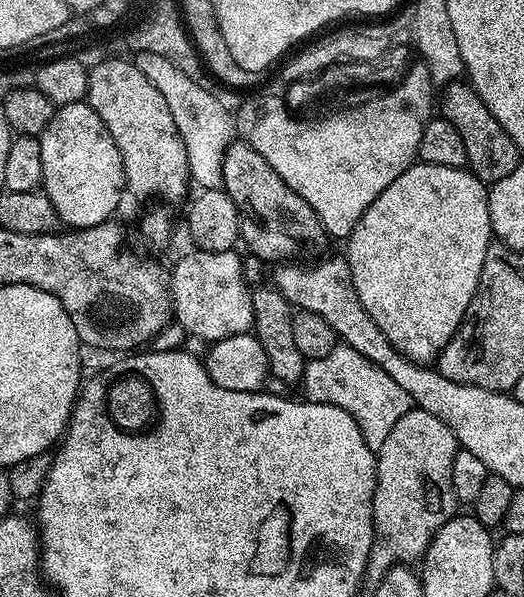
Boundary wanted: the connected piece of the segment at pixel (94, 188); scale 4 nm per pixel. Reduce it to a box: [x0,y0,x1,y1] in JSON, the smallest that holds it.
[40,100,124,228]

